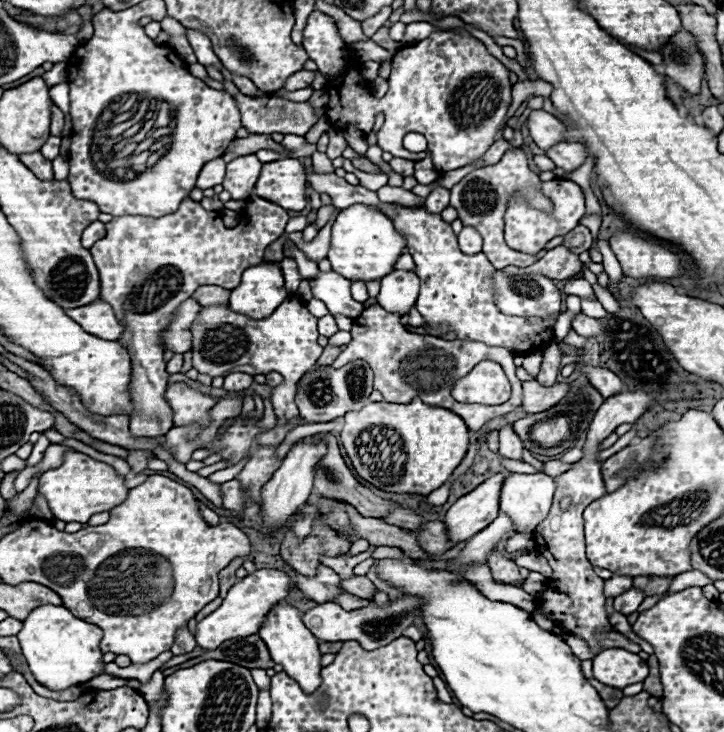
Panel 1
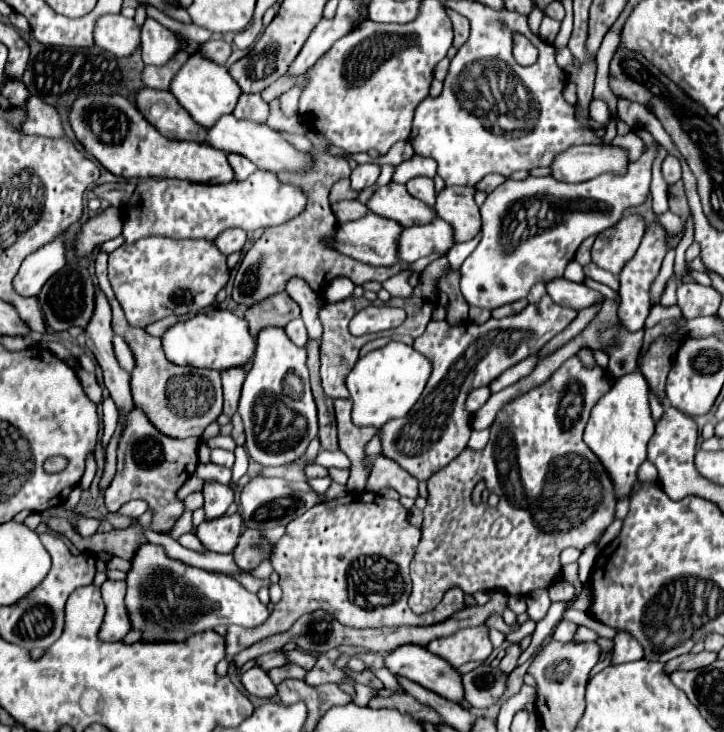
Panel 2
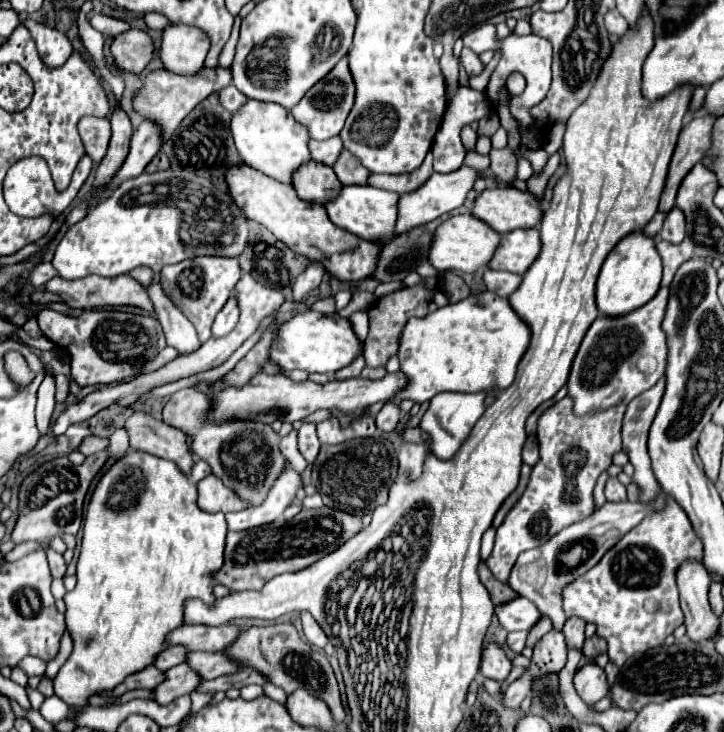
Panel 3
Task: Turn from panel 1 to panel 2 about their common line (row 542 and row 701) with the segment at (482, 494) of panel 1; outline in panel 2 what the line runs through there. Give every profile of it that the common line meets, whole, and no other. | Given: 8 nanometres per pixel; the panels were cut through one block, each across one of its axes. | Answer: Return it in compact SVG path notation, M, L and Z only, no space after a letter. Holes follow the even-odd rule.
M402 644L384 656L384 666L394 674L408 678L448 700L460 702L460 674L428 648L418 644Z

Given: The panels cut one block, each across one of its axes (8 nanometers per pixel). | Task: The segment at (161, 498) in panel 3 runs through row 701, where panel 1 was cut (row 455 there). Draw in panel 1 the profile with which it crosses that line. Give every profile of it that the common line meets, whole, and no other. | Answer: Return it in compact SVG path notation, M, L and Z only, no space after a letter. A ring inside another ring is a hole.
M68 450L64 454L64 462L58 468L46 470L40 476L38 492L46 496L54 518L64 522L80 522L80 524L86 524L90 516L98 512L108 512L112 510L112 506L120 506L120 502L124 502L124 498L128 496L126 478L118 476L110 464L98 462L74 450Z

